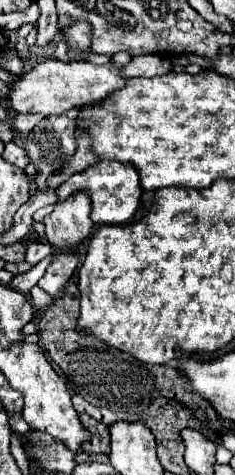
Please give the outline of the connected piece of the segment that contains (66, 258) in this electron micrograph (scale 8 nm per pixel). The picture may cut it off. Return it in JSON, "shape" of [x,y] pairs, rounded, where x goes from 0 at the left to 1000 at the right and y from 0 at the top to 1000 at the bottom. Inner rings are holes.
{"shape":[[[294,531],[294,535],[243,535],[234,547],[209,556],[209,564],[191,568],[183,585],[166,589],[166,606],[183,606],[209,623],[243,623],[251,611],[277,602],[277,594],[302,585],[302,577],[328,564],[328,535]]]}

